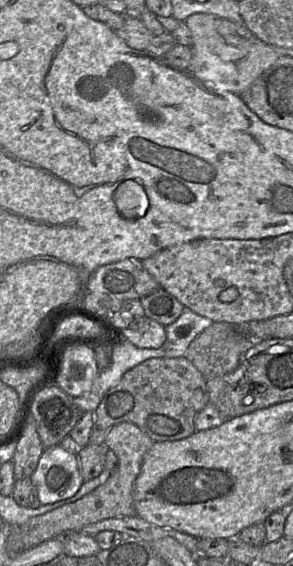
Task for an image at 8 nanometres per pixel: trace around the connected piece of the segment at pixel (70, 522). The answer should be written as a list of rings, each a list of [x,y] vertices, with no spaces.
[[[122,422],[110,429],[104,443],[118,458],[118,464],[108,480],[81,499],[33,517],[19,525],[23,550],[29,550],[65,532],[79,531],[87,525],[105,519],[132,517],[136,515],[133,501],[134,484],[141,471],[143,458],[154,444],[154,441],[144,434],[135,424]]]

